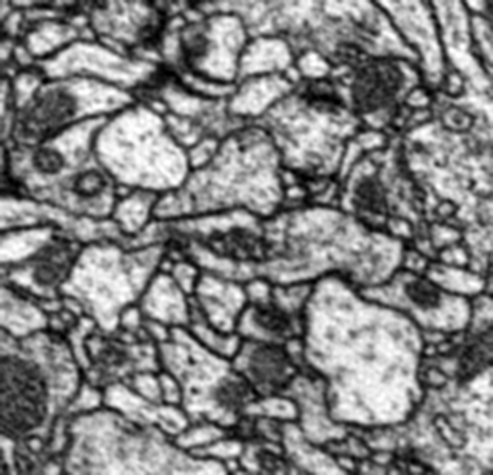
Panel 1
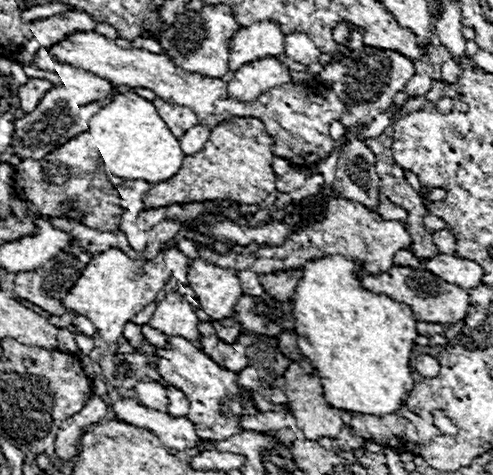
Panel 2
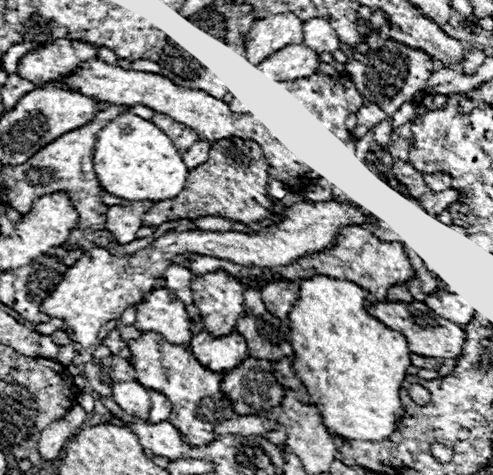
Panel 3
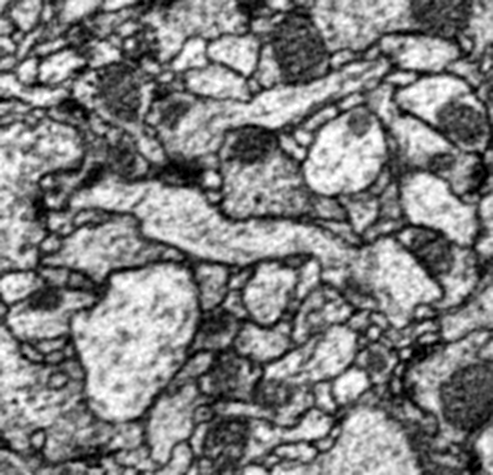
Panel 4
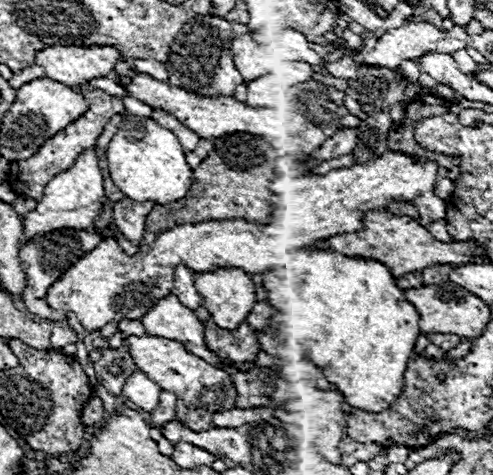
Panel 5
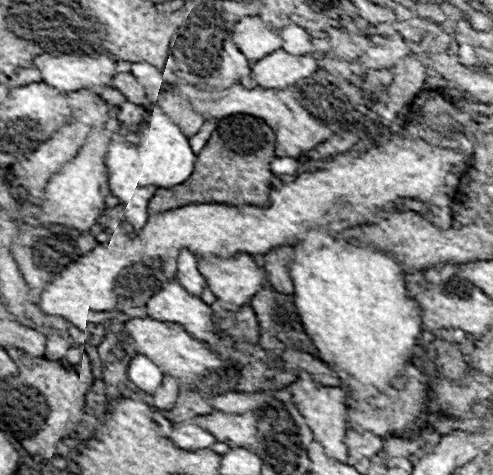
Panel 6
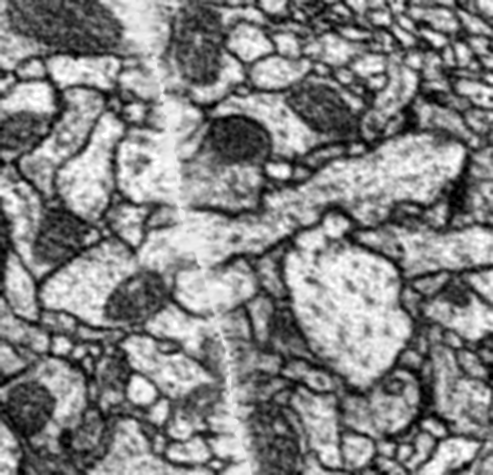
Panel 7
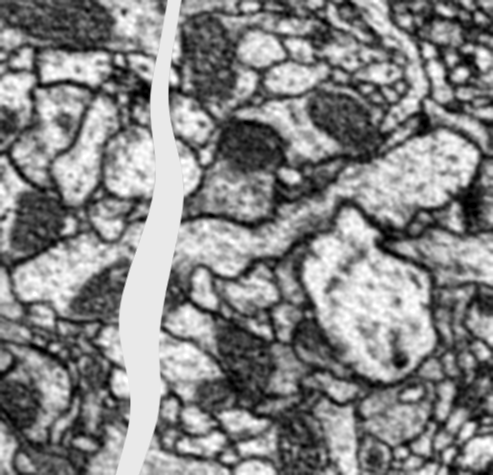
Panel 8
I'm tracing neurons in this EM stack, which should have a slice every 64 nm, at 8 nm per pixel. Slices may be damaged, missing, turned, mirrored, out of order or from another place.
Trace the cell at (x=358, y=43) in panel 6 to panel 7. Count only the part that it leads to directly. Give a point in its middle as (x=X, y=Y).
(x=333, y=49)

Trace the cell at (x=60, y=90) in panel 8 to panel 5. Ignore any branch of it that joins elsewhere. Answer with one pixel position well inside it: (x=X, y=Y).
(x=29, y=177)

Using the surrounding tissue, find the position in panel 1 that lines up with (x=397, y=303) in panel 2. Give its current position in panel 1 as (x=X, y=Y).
(x=404, y=315)

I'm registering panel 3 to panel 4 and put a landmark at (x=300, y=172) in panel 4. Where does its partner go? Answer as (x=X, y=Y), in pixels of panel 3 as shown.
(x=188, y=177)

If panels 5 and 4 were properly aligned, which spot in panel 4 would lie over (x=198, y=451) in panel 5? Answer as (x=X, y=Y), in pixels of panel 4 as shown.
(x=294, y=445)

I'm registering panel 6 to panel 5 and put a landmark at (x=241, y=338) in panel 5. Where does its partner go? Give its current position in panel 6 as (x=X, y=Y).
(x=245, y=321)

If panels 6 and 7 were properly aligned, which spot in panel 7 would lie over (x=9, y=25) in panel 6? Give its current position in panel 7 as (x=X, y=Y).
(x=14, y=20)

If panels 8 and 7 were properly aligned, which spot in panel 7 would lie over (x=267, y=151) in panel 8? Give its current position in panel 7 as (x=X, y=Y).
(x=254, y=144)

